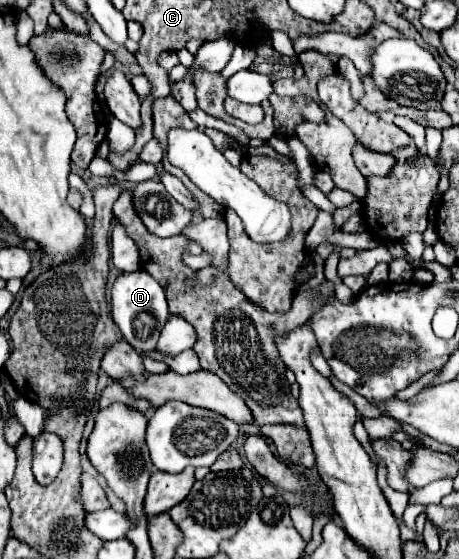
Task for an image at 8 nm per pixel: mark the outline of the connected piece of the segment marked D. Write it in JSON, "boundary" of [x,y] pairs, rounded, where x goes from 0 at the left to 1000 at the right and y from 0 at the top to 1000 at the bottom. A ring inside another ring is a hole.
{"boundary":[[[316,483],[298,487],[277,487],[264,490],[246,515],[242,515],[242,562],[251,580],[259,583],[268,605],[298,626],[298,630],[329,630],[342,619],[342,605],[351,587],[359,583],[368,569],[364,555],[364,537],[359,537],[359,519],[351,508],[320,490]]]}

